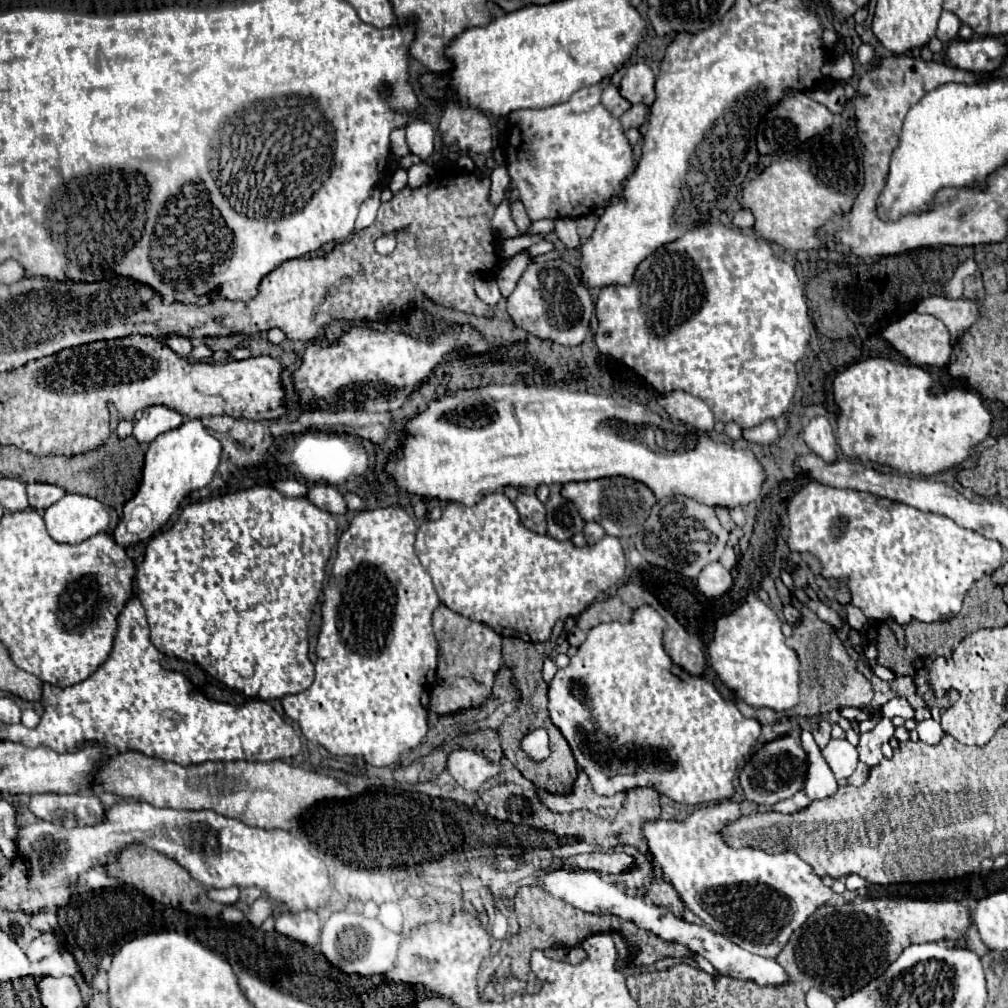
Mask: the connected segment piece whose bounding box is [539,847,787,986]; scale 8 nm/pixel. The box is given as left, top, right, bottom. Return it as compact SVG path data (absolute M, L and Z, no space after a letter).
M633 847L632 856L635 858L637 866L633 870L614 876L614 879L609 879L609 882L601 878L601 876L604 876L601 873L597 874L597 872L589 872L589 870L585 870L585 872L583 870L567 870L567 868L543 870L539 874L539 882L547 892L551 892L557 898L567 900L569 904L573 904L579 910L593 912L593 914L619 916L619 918L629 920L635 926L639 926L639 928L643 928L643 930L647 930L655 936L659 936L665 942L675 942L675 944L687 946L691 952L707 958L717 968L719 974L725 974L725 976L731 976L731 978L737 978L737 980L753 980L757 984L773 984L773 986L787 982L785 970L775 960L767 960L767 958L761 958L757 954L751 954L751 952L739 948L737 944L733 944L729 938L723 938L721 934L715 934L707 926L691 924L691 922L675 916L669 908L647 904L645 900L641 900L637 896L629 896L623 890L619 890L615 884L611 884L611 882L616 882L616 884L623 884L627 889L640 890L654 880L648 858Z

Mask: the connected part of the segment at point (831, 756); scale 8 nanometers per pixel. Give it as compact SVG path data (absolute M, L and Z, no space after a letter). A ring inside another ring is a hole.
M831 740L823 748L823 758L827 760L827 764L831 766L831 770L839 780L849 778L855 772L855 766L859 762L857 748L847 740Z

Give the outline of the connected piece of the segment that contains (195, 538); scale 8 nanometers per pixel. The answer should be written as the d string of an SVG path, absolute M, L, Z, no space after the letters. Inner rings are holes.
M253 486L247 490L211 498L207 502L195 502L195 504L185 506L179 520L167 532L159 532L155 534L155 538L149 540L145 560L137 568L137 594L145 606L145 614L147 614L147 622L151 630L151 642L155 644L159 652L187 660L187 662L195 662L203 670L207 670L215 680L227 684L229 688L237 688L239 692L251 698L275 700L287 694L299 694L307 690L315 676L313 664L307 656L307 646L309 646L307 630L309 630L313 608L319 602L319 594L323 590L325 566L327 566L327 560L331 556L331 548L335 546L335 542L337 542L337 524L329 512L319 510L307 498L285 498L271 486Z

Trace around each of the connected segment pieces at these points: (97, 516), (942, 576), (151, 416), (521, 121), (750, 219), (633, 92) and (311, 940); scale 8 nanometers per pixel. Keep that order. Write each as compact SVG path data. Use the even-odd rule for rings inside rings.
M65 494L47 508L47 530L57 542L79 544L99 532L107 532L109 514L97 498Z
M807 482L789 502L789 536L787 536L787 546L791 552L809 552L813 556L819 558L825 578L829 580L837 580L837 582L847 582L849 590L851 590L851 602L863 610L863 614L869 620L887 620L893 618L897 624L909 624L911 620L921 620L921 622L947 622L953 614L957 614L961 610L961 602L963 596L967 594L967 590L971 588L971 584L979 578L983 578L985 574L995 572L1001 564L1003 564L1003 554L1001 554L1001 544L995 540L987 540L981 534L975 534L973 530L963 530L961 526L957 526L951 518L947 516L939 516L939 514L931 514L931 512L921 512L915 510L907 504L901 502L893 502L889 498L879 498L875 494L867 494L867 492L857 492L857 490L839 490L839 488L831 488L831 486L823 486L819 482Z
M149 406L143 410L143 418L139 422L135 422L133 436L139 442L153 442L159 434L163 434L167 430L175 430L183 422L185 422L185 418L167 406Z
M609 78L599 82L599 86L587 86L575 92L567 102L555 104L543 110L515 110L509 114L511 136L507 146L507 166L511 176L511 202L521 200L529 218L577 218L595 212L613 194L621 192L621 182L633 170L633 150L623 136L619 120L607 112L599 96L607 88Z
M739 210L733 216L733 224L741 230L751 230L755 226L755 216L749 210Z
M631 64L619 84L621 96L631 104L651 106L655 100L655 74L649 64Z
M313 910L305 912L285 912L277 918L275 930L283 936L295 938L307 946L317 946L321 936L321 918Z

